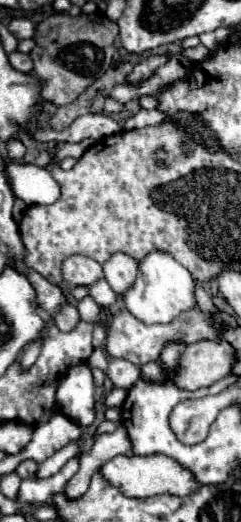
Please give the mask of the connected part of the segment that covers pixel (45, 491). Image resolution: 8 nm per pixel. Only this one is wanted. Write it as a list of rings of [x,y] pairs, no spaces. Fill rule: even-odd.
[[[69,460],[57,474],[49,476],[47,480],[23,480],[19,486],[17,500],[27,504],[45,504],[53,494],[61,492],[71,476],[79,470],[79,460]]]

